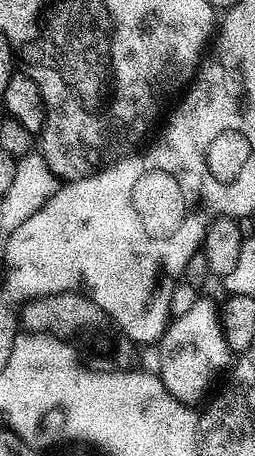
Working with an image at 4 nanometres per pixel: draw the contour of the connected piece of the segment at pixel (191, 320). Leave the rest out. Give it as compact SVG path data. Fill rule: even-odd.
M197 297L194 305L182 317L172 319L161 337L160 368L158 374L166 389L180 403L196 405L208 391L208 386L216 379L216 374L229 366L228 342L224 336L224 326L220 323L217 304L204 297Z

